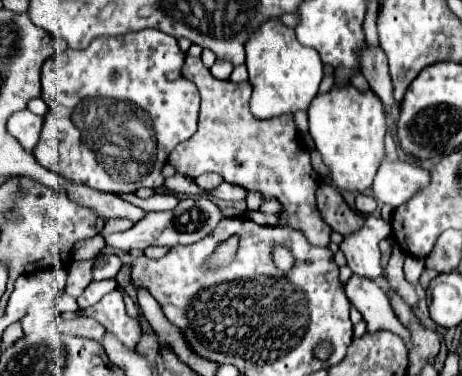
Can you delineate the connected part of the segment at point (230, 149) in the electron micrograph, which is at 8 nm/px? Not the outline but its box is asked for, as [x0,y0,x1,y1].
[168,57,332,247]

